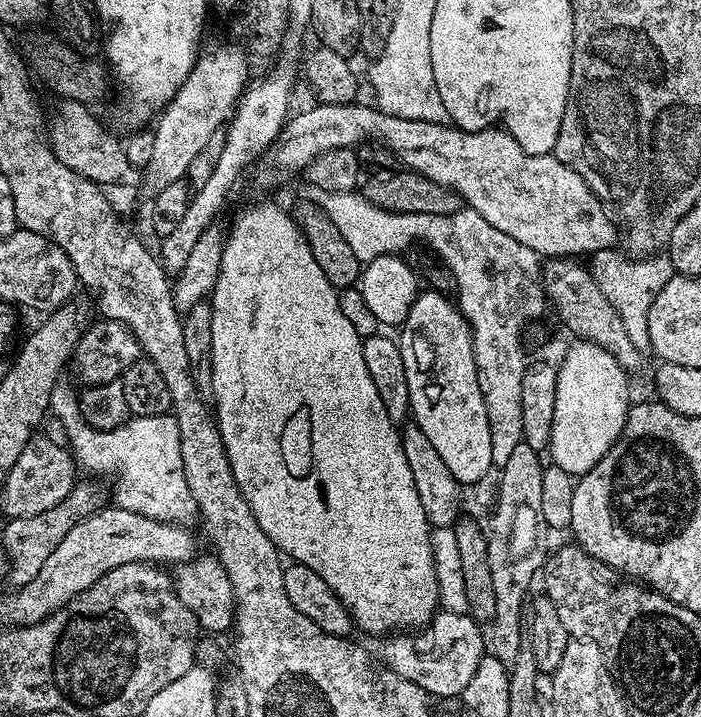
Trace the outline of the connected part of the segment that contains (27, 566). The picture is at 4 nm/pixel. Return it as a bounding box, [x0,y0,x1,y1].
[4,482,105,590]

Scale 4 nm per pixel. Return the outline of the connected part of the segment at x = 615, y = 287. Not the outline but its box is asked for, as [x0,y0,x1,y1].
[588,248,674,354]

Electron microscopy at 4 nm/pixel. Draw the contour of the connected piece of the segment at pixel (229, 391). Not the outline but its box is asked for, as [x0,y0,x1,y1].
[210,204,440,634]

